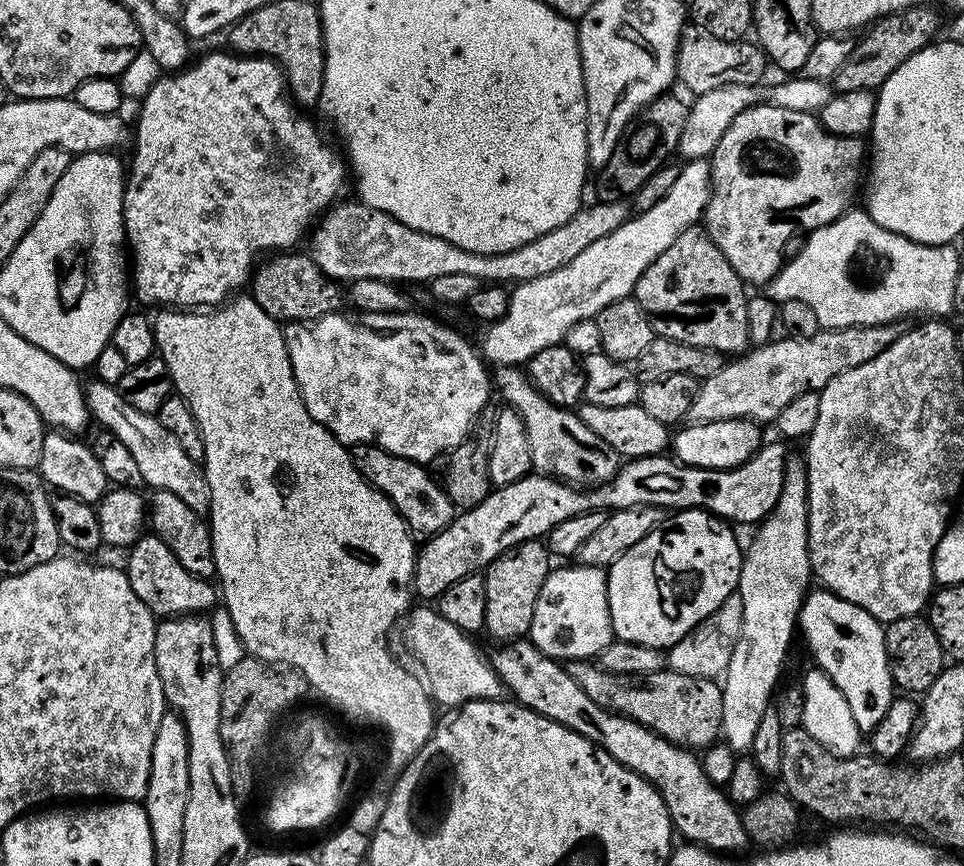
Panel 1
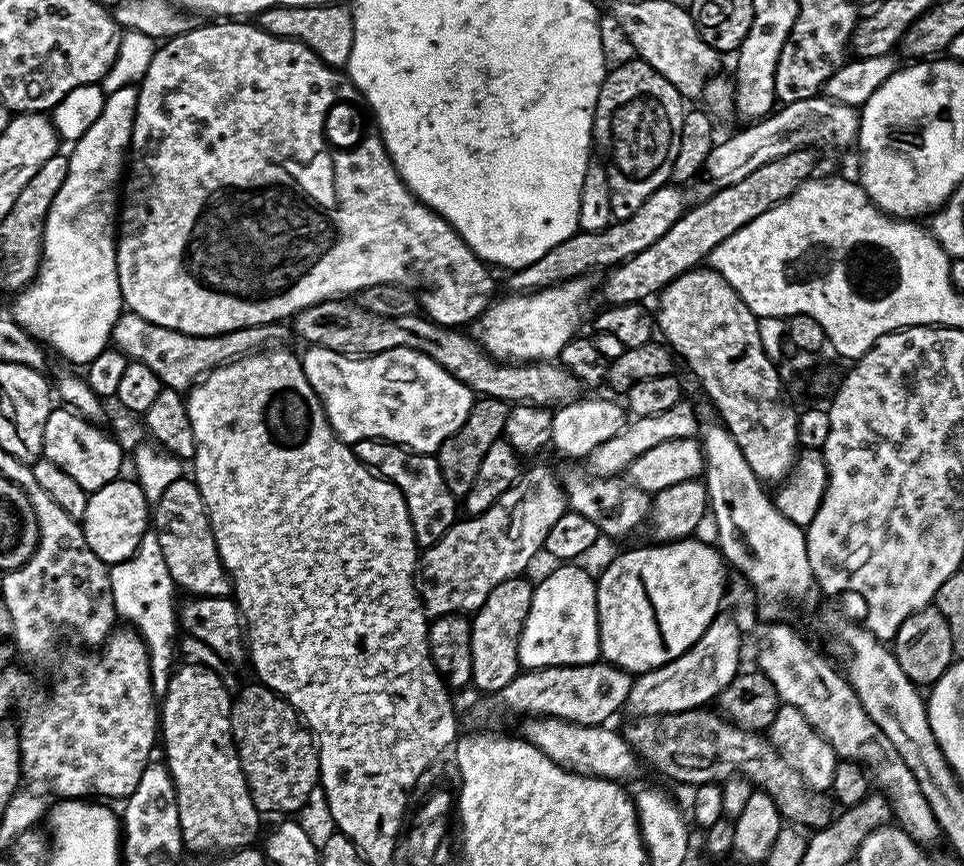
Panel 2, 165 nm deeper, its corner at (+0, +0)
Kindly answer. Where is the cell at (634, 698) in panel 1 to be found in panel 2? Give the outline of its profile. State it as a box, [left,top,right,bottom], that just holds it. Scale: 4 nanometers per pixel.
[622,707,829,830]

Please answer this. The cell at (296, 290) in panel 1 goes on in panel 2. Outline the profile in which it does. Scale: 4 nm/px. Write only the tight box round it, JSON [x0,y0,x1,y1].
[292,298,582,406]

